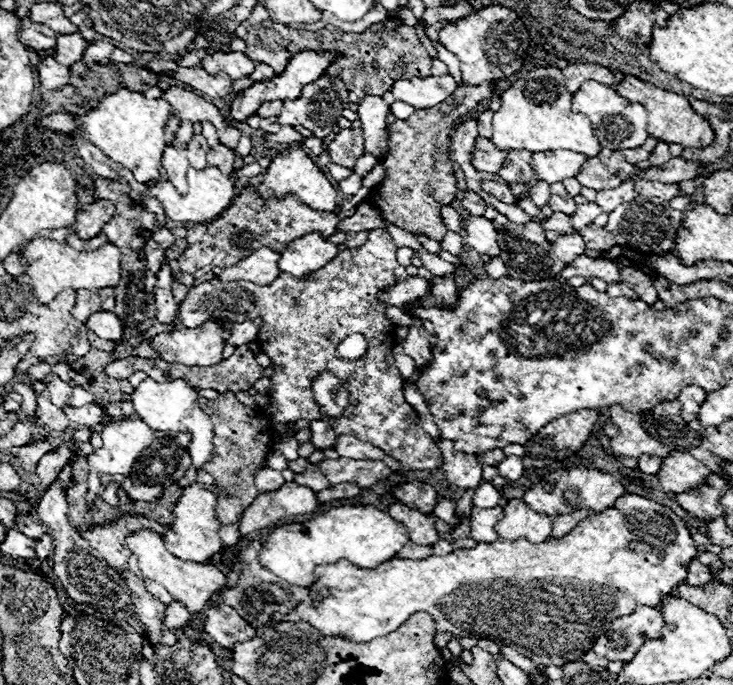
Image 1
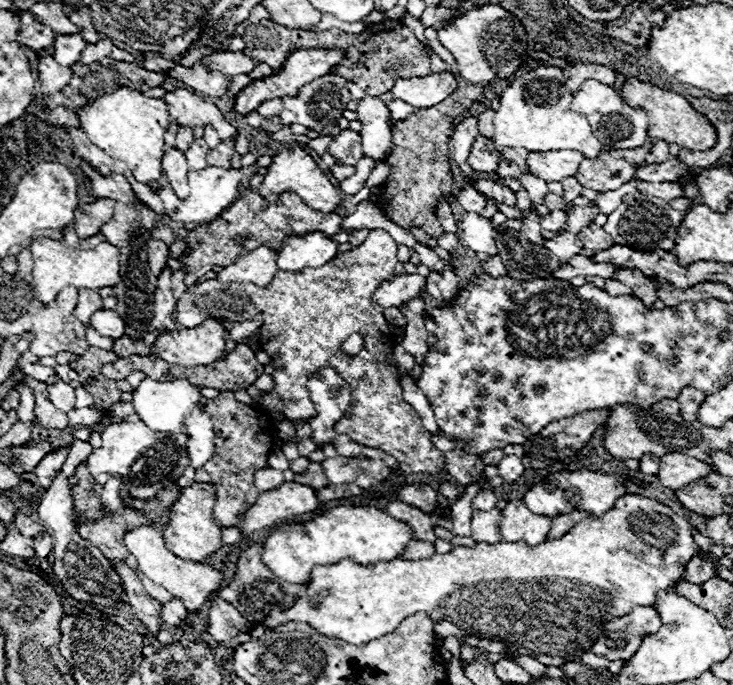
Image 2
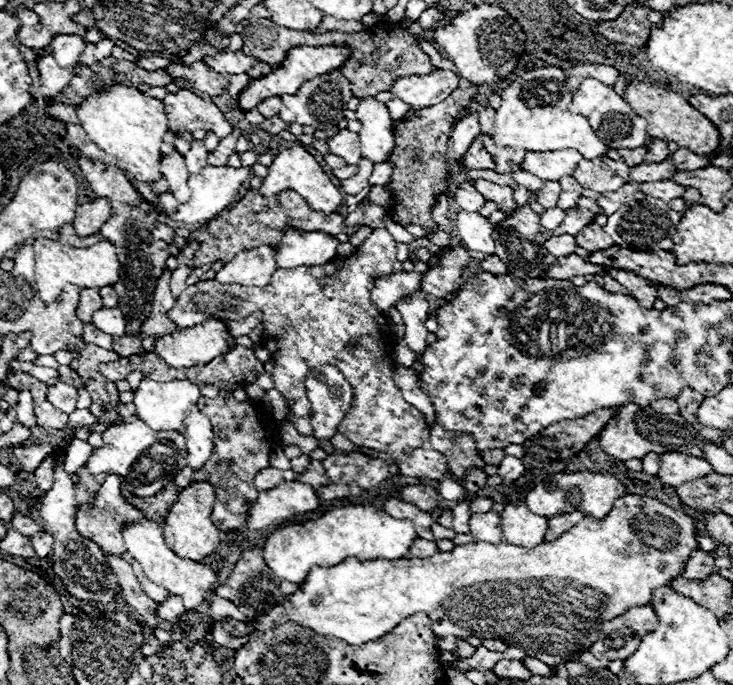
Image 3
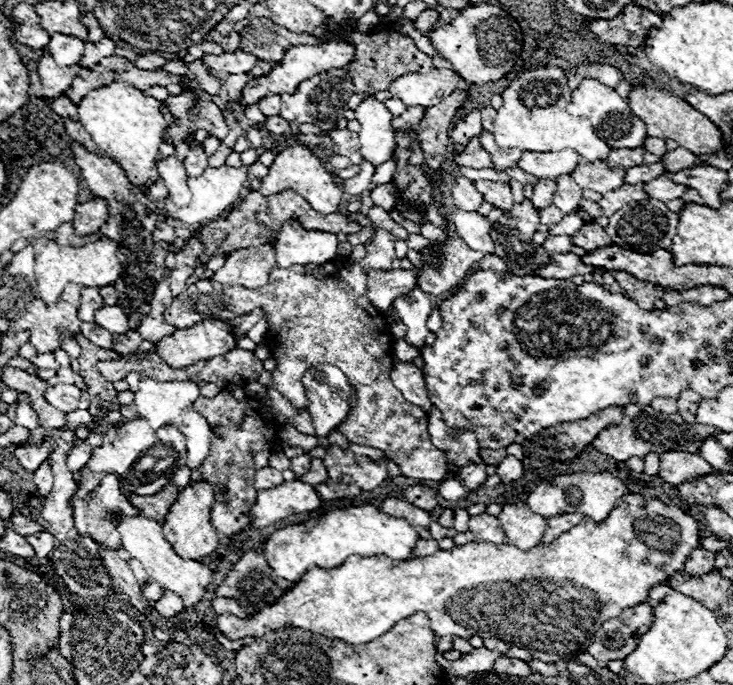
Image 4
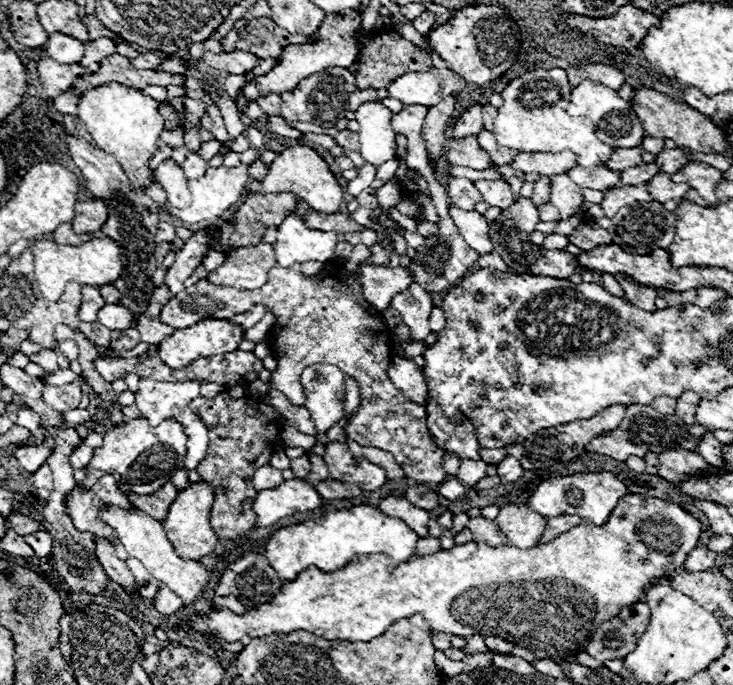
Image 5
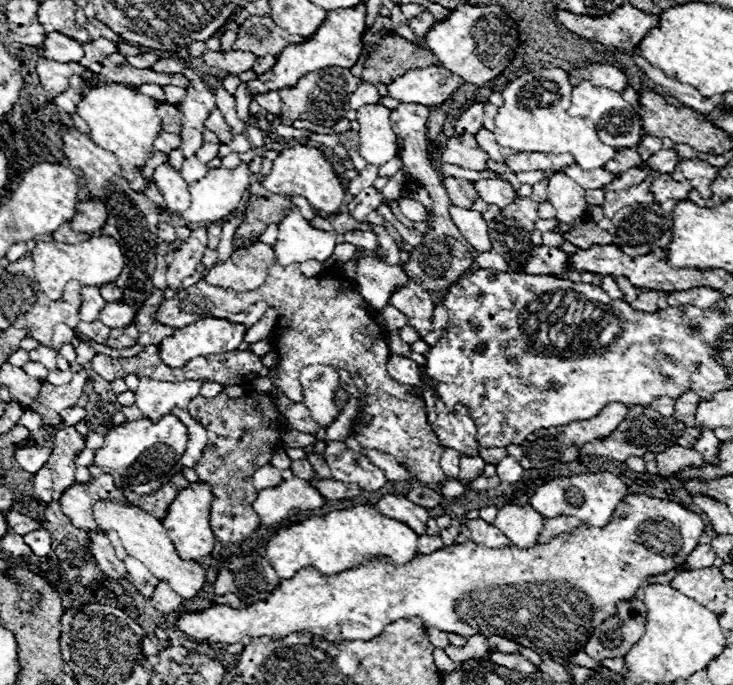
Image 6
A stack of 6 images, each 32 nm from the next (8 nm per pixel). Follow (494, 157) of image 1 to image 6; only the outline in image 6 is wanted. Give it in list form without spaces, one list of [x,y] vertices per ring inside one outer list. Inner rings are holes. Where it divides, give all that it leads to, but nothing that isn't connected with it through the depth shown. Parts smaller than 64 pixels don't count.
[[[472,134],[466,136],[452,136],[448,146],[440,154],[444,164],[456,164],[470,170],[486,170],[488,168],[488,154],[480,150],[476,138]]]

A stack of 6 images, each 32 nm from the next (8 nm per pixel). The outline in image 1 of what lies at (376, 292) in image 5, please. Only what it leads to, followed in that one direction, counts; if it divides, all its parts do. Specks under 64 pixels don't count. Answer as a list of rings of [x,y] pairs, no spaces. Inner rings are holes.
[[[410,276],[406,282],[396,282],[394,288],[380,294],[380,300],[388,306],[402,306],[404,302],[422,300],[430,294],[430,282],[422,276]]]

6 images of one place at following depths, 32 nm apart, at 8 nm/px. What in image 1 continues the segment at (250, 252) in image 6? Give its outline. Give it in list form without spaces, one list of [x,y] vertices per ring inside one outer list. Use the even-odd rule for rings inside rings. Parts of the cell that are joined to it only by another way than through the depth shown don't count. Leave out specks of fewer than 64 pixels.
[[[260,248],[256,254],[250,254],[242,258],[238,264],[224,268],[218,280],[220,282],[246,280],[246,282],[254,282],[260,286],[268,286],[280,274],[278,260],[280,260],[278,252],[272,252],[270,248]]]

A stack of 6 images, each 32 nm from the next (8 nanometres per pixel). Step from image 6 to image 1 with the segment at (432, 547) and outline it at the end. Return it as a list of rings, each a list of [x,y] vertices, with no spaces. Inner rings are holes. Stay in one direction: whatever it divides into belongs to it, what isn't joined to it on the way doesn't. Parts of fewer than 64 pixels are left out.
[[[406,542],[406,546],[400,550],[398,556],[402,556],[402,558],[426,558],[430,554],[432,554],[430,546],[418,546],[414,542]]]

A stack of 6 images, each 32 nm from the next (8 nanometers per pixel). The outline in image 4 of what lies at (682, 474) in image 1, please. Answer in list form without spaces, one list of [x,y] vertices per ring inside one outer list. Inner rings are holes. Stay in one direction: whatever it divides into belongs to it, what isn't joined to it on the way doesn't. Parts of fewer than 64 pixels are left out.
[[[664,452],[664,454],[660,454],[658,476],[672,486],[680,486],[684,482],[690,482],[698,476],[706,476],[710,472],[714,472],[712,466],[698,454],[688,454],[688,452]]]

